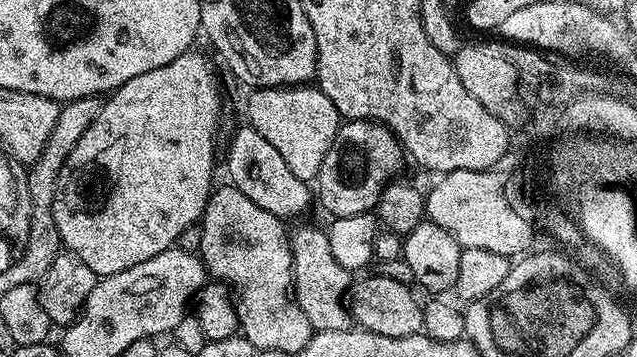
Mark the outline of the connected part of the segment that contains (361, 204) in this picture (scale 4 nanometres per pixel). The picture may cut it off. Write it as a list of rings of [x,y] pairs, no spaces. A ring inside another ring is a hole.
[[[344,121],[325,156],[325,164],[321,164],[317,179],[318,205],[320,202],[328,210],[328,215],[336,218],[374,211],[385,183],[398,175],[395,173],[402,168],[403,162],[403,146],[390,128],[380,122]]]

